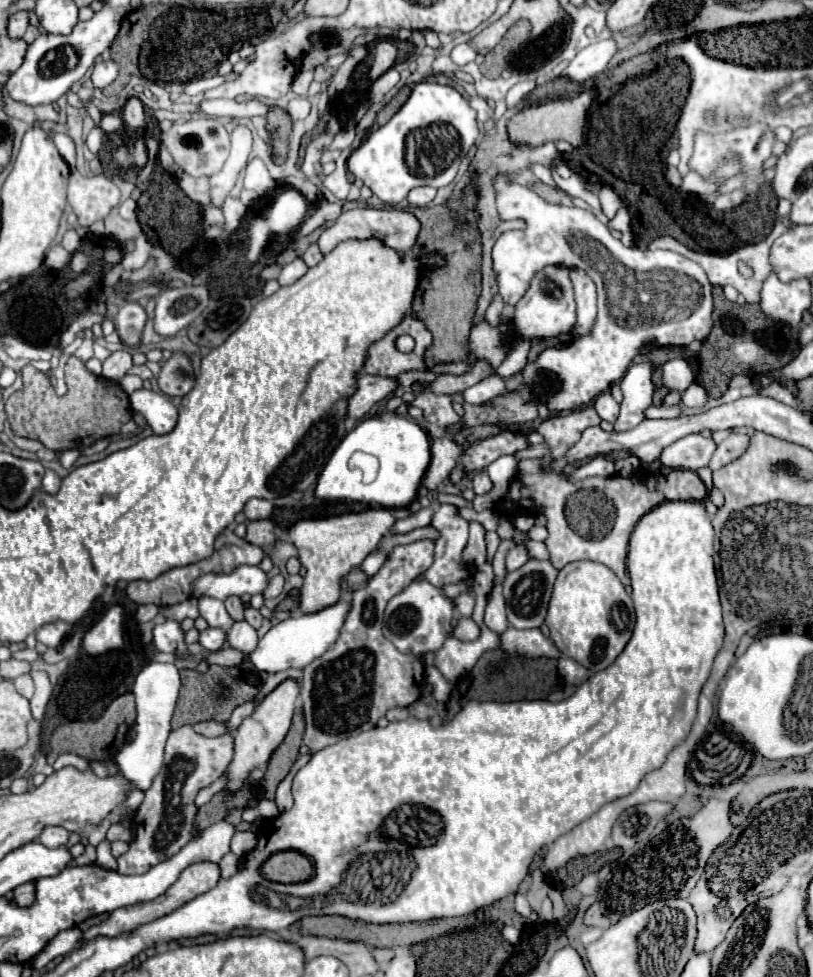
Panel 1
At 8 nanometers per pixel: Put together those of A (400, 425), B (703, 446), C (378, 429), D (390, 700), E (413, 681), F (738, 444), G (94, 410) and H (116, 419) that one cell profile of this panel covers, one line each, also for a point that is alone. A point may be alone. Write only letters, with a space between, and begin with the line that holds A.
A C
B
D E
F
G H

